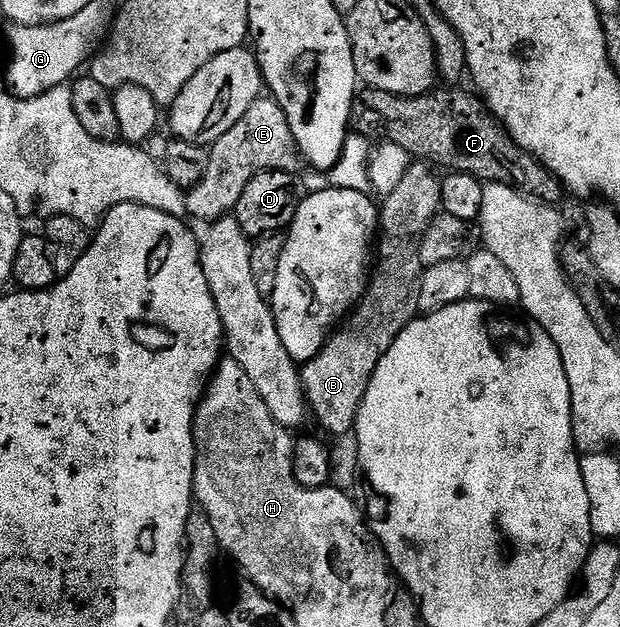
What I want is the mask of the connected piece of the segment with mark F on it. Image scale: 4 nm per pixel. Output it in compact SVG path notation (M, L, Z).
M363 89L358 92L353 127L360 136L384 135L388 144L407 151L408 156L430 161L448 172L460 171L482 179L484 184L503 183L548 205L555 205L565 188L554 173L530 151L523 151L503 124L474 90L432 89L424 95L394 95Z

